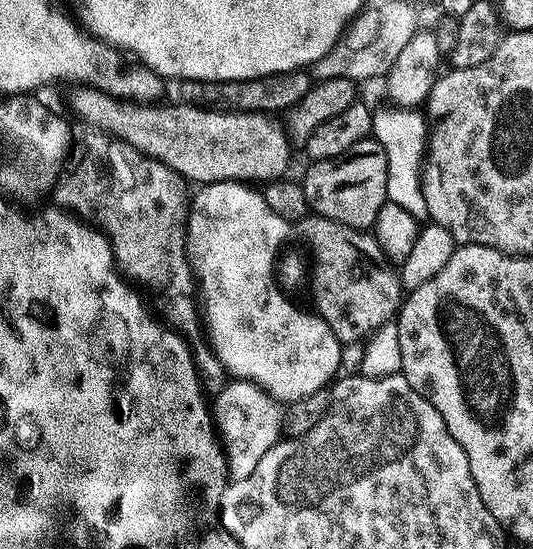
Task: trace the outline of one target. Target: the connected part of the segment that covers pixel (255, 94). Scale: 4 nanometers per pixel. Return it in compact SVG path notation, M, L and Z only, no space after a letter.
M307 70L287 71L277 75L267 75L261 79L235 79L234 81L222 81L211 83L205 79L186 79L179 84L180 96L183 102L197 107L206 107L217 111L258 111L261 113L274 113L270 111L285 112L302 99L312 87L314 80Z

